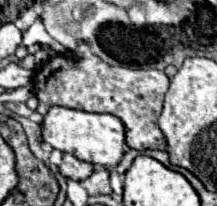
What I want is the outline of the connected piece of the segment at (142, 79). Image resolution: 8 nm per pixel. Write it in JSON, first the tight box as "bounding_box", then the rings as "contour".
{"bounding_box":[34,56,168,150],"contour":[[[54,56],[36,70],[34,92],[40,100],[38,112],[48,114],[52,106],[64,106],[84,112],[106,112],[118,116],[126,126],[126,144],[134,150],[166,150],[166,138],[158,128],[164,94],[168,90],[168,76],[155,68],[110,66],[98,56],[70,62],[66,56]]]}

